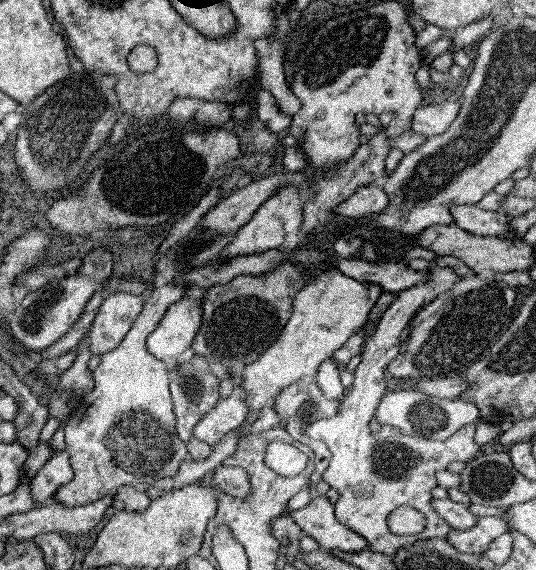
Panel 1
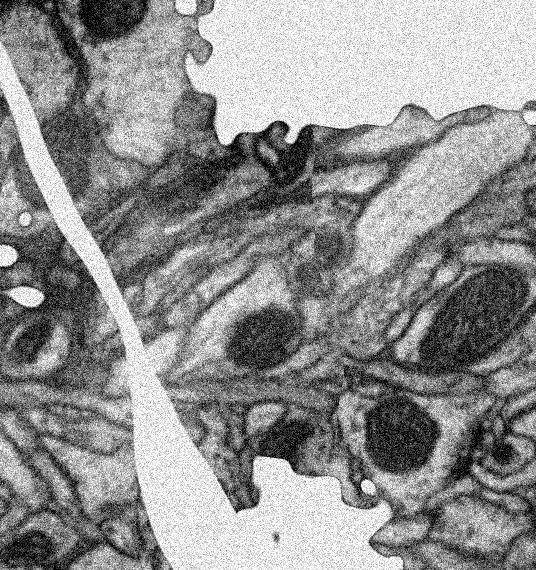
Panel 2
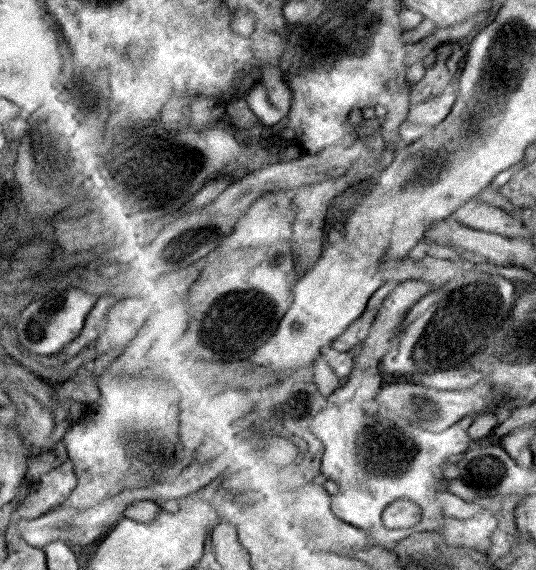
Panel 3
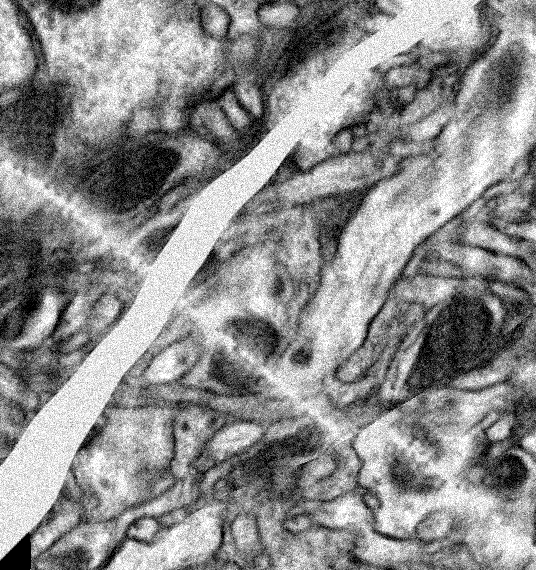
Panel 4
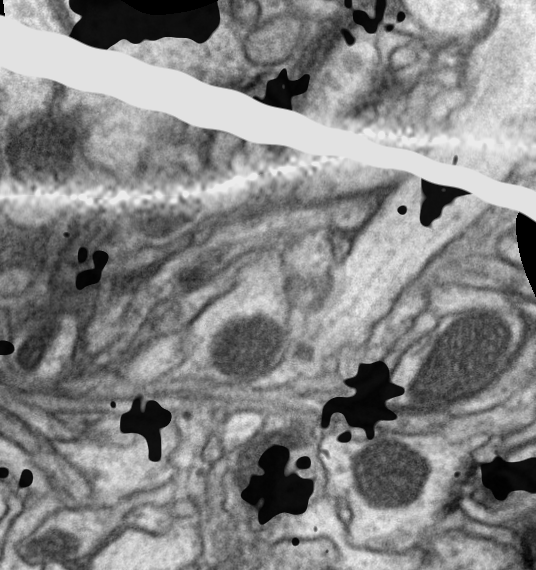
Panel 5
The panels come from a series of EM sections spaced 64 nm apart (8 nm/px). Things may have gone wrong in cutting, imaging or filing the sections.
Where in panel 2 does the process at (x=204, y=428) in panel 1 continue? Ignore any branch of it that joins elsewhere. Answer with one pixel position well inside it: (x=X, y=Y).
(x=261, y=418)

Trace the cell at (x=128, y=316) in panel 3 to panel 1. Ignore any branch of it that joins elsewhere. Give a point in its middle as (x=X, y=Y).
(x=118, y=312)

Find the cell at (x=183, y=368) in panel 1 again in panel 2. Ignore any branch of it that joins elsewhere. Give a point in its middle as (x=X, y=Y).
(x=222, y=464)

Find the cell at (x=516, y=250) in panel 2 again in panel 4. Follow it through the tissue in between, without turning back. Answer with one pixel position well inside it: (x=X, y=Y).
(x=425, y=291)

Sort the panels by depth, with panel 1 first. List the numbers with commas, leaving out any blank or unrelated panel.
1, 3, 4, 5, 2

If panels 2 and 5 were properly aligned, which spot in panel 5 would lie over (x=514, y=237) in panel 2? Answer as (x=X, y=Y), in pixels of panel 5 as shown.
(x=488, y=285)

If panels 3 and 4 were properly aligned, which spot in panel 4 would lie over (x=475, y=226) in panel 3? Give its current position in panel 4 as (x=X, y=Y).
(x=461, y=240)

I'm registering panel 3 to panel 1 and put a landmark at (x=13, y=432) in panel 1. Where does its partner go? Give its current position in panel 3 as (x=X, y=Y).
(x=17, y=439)

